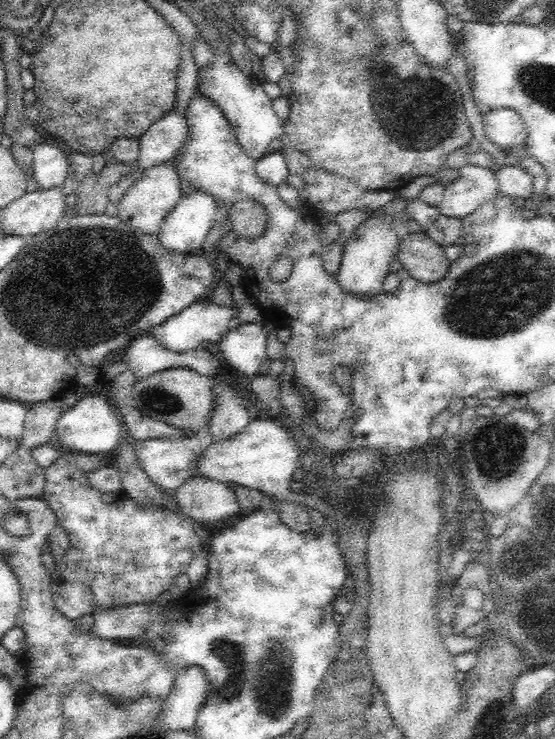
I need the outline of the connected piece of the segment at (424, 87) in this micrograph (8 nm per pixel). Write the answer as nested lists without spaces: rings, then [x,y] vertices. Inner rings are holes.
[[[404,40],[398,47],[388,47],[384,44],[380,51],[346,63],[324,61],[324,59],[320,59],[320,53],[316,47],[306,47],[306,45],[302,47],[303,58],[300,60],[300,64],[294,66],[294,70],[290,74],[290,82],[292,83],[292,92],[288,96],[290,114],[283,122],[283,135],[289,146],[305,152],[306,156],[310,158],[313,168],[330,170],[340,177],[354,181],[361,189],[386,190],[387,194],[390,195],[398,192],[404,185],[418,176],[436,176],[440,170],[447,166],[448,156],[466,145],[472,138],[472,129],[468,128],[469,124],[466,122],[466,116],[464,116],[462,92],[458,90],[454,76],[446,68],[428,67],[428,64],[416,55],[414,47],[408,41]]]

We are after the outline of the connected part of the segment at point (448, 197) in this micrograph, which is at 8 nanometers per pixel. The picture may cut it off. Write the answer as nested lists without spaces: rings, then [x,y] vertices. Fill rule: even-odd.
[[[465,164],[458,173],[458,177],[450,184],[443,184],[443,201],[437,207],[441,215],[462,219],[472,214],[484,201],[493,199],[498,194],[498,179],[496,168]]]

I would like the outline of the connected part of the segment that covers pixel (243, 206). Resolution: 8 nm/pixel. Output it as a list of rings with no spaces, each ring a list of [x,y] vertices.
[[[244,197],[227,204],[231,232],[237,238],[255,240],[267,228],[267,212],[262,203]]]

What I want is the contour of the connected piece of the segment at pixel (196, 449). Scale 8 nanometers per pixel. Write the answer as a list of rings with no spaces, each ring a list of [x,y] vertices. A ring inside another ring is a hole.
[[[209,426],[199,428],[192,436],[169,436],[166,438],[151,438],[144,442],[134,444],[134,453],[138,463],[148,475],[148,478],[157,484],[166,495],[176,492],[177,488],[190,477],[195,477],[195,460],[203,450],[214,442],[214,435],[210,433]]]

